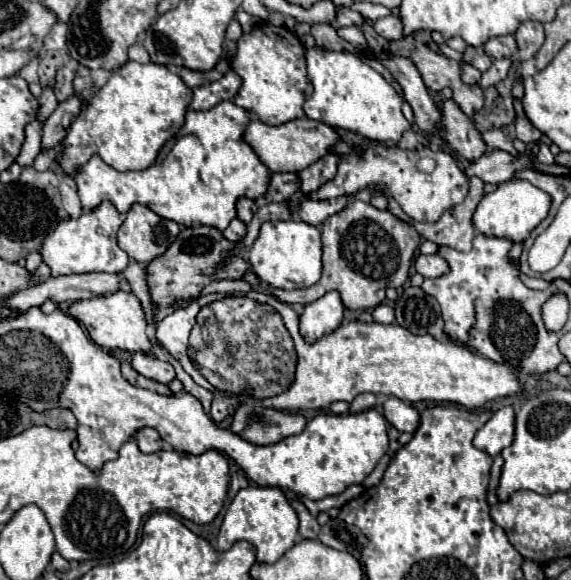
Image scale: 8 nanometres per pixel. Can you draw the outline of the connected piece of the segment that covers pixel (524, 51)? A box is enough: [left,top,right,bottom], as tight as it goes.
[514,22,544,60]

